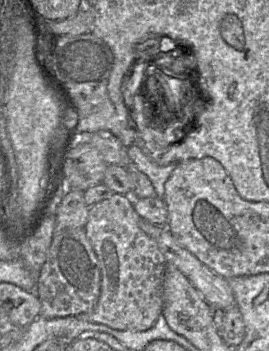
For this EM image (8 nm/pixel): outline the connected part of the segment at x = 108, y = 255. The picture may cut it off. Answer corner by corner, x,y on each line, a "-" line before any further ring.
114,193
89,208
84,228
98,259
101,287
93,310
77,318
117,330
145,331
162,314
166,260
157,242
139,227
140,219
130,195

